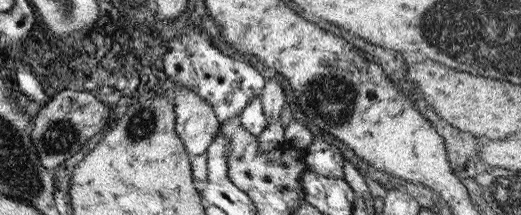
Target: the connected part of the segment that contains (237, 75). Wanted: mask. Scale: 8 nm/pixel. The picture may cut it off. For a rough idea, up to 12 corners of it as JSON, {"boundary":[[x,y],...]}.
{"boundary":[[199,25],[169,41],[162,68],[239,116],[265,82],[241,55],[221,53]]}

